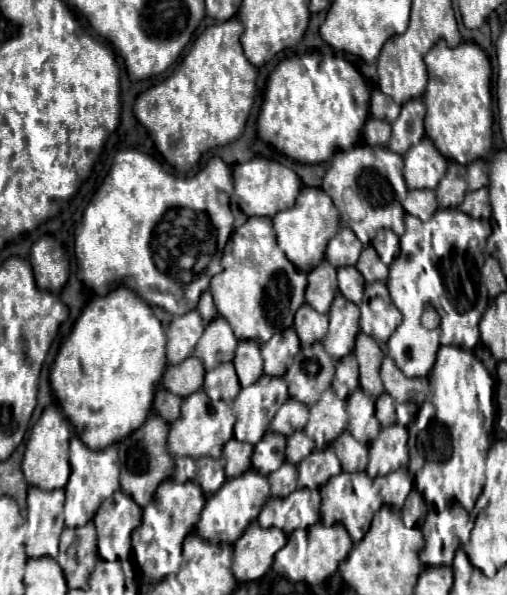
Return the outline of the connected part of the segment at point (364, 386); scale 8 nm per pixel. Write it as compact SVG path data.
M358 333L354 355L360 365L360 389L372 399L376 399L378 395L384 393L382 381L380 381L380 365L384 359L384 351L380 349L374 337Z

